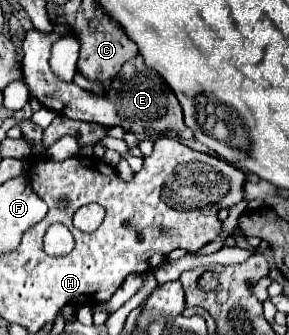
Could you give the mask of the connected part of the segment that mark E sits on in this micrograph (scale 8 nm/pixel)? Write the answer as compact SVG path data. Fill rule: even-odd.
M27 30L25 38L23 38L23 78L27 88L33 92L33 96L49 110L61 114L65 108L65 114L71 114L73 110L77 110L79 120L83 122L97 122L103 126L121 126L127 132L145 132L147 136L155 138L155 136L169 136L169 138L179 138L179 140L187 140L193 138L193 132L185 126L183 122L183 112L181 112L181 104L177 102L177 98L173 98L173 92L169 90L169 86L161 80L161 76L157 76L157 72L149 70L143 64L141 56L131 58L121 72L115 76L115 80L111 82L109 92L105 92L105 96L93 96L91 92L79 88L77 84L65 84L59 78L55 78L55 74L49 70L49 56L51 56L51 44L57 40L57 34L43 34L39 30Z

